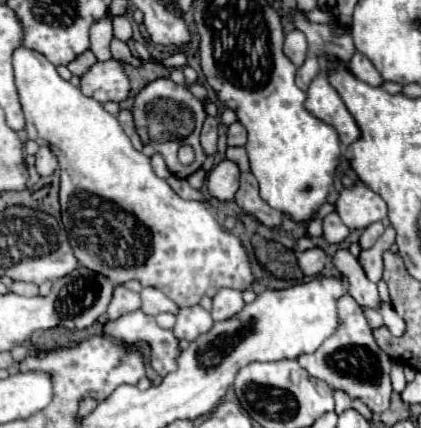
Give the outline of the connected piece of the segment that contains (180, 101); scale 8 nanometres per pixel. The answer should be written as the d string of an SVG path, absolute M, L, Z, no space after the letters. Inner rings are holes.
M162 77L156 79L152 83L148 83L136 97L134 97L134 107L132 107L132 117L134 117L134 125L138 135L142 137L144 143L152 141L156 153L160 153L170 169L172 175L176 175L178 179L186 179L188 175L192 175L194 171L198 171L206 159L206 155L202 153L200 147L200 131L202 125L206 121L206 111L204 105L198 97L194 97L184 85L176 85L172 79ZM182 145L190 145L196 151L196 159L192 165L182 165L178 161L178 149Z

